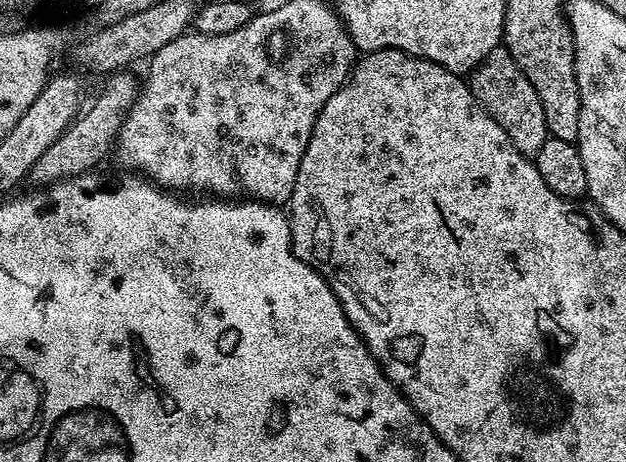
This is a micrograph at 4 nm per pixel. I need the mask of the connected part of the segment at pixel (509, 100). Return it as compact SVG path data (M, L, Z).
M497 47L490 57L487 57L479 67L472 70L470 88L480 106L496 120L498 127L502 127L502 131L506 131L506 135L512 140L514 147L518 147L520 153L534 155L540 150L542 143L548 140L550 134L546 127L546 115L542 111L542 103L538 99L530 79L526 79L526 75L518 67L514 58L508 56L507 48Z

